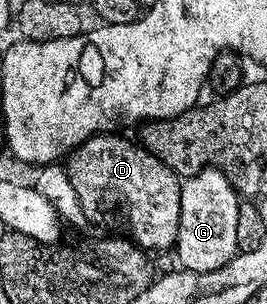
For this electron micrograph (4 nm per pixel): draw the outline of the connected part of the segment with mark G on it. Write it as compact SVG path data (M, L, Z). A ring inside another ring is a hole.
M204 167L181 180L180 221L176 252L187 271L215 271L238 254L236 213L240 196L216 167Z

